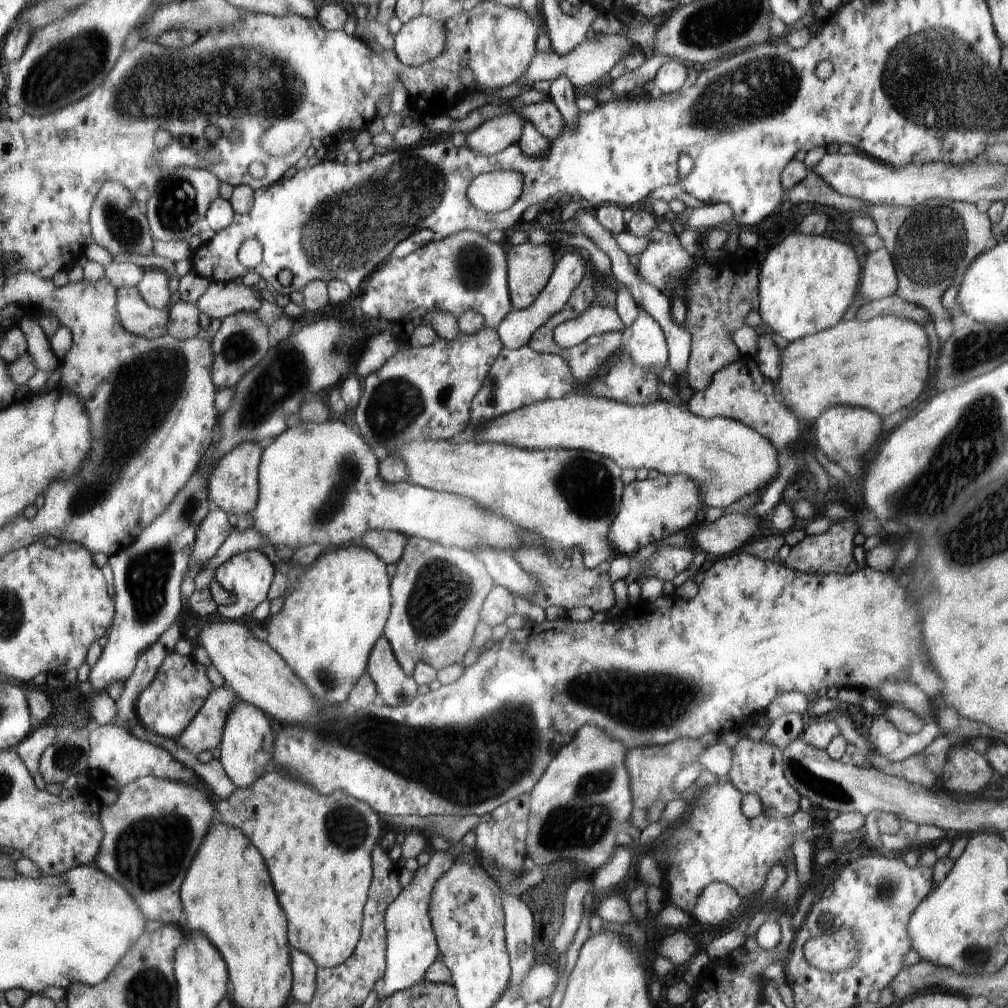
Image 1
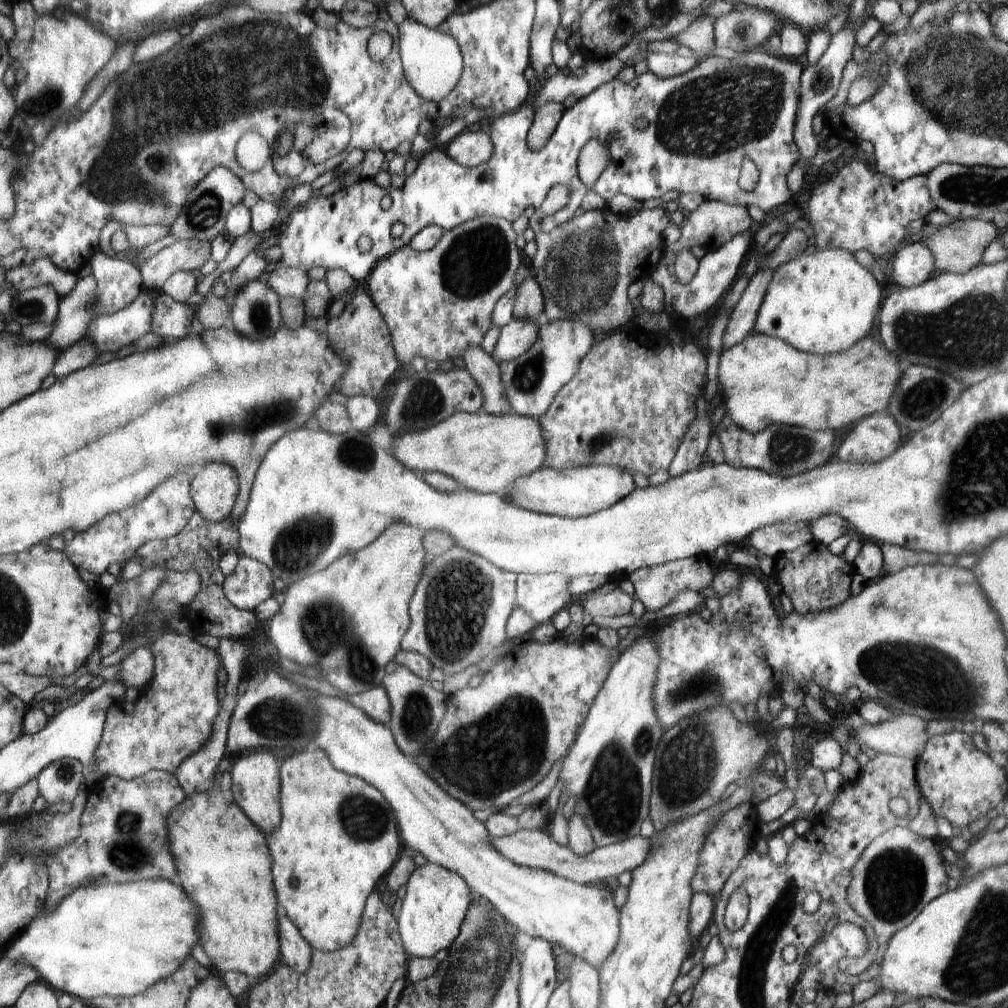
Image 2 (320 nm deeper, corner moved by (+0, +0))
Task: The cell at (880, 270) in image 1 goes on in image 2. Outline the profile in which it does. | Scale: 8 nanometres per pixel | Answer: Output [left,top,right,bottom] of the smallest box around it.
[889,243,935,287]

